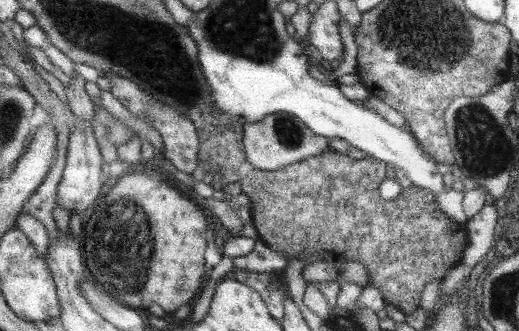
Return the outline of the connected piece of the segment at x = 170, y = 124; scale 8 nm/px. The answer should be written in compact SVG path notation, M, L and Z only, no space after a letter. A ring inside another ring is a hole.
M108 71L104 73L100 72L100 74L111 79L111 85L113 87L112 93L122 106L125 106L133 115L149 120L146 124L158 131L163 145L163 157L165 157L165 159L167 159L178 171L184 174L191 174L197 166L197 153L199 150L199 141L194 124L192 124L188 118L178 115L172 108L157 102L151 95L138 89L138 87L131 81L128 81L128 79L118 77L117 75L111 75Z

